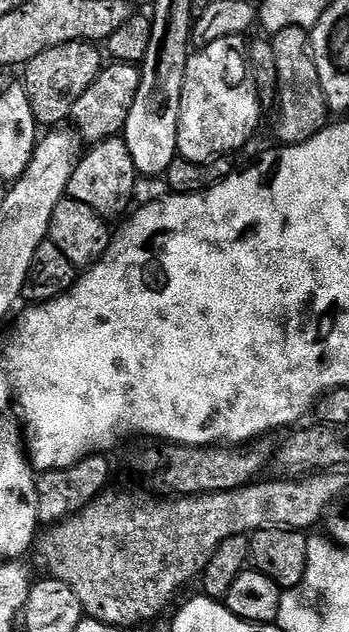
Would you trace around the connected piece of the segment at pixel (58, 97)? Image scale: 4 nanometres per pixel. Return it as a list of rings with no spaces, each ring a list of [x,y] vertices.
[[[76,40],[60,44],[51,50],[43,50],[43,54],[24,65],[23,85],[38,125],[61,126],[65,124],[64,120],[68,121],[72,117],[75,102],[83,98],[91,82],[95,82],[95,78],[101,73],[101,56],[103,57],[102,49],[96,43]]]

